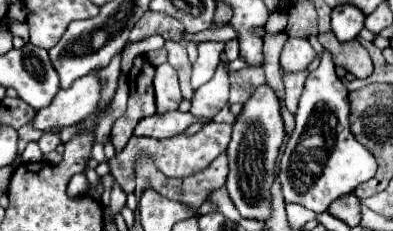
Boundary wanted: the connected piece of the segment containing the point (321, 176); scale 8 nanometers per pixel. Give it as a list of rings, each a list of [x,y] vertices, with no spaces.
[[[324,49],[318,69],[310,71],[300,105],[296,111],[296,129],[286,143],[280,159],[280,181],[286,203],[300,203],[312,211],[326,211],[328,205],[354,191],[376,173],[376,159],[350,133],[348,125],[348,89],[334,73],[332,55]]]

